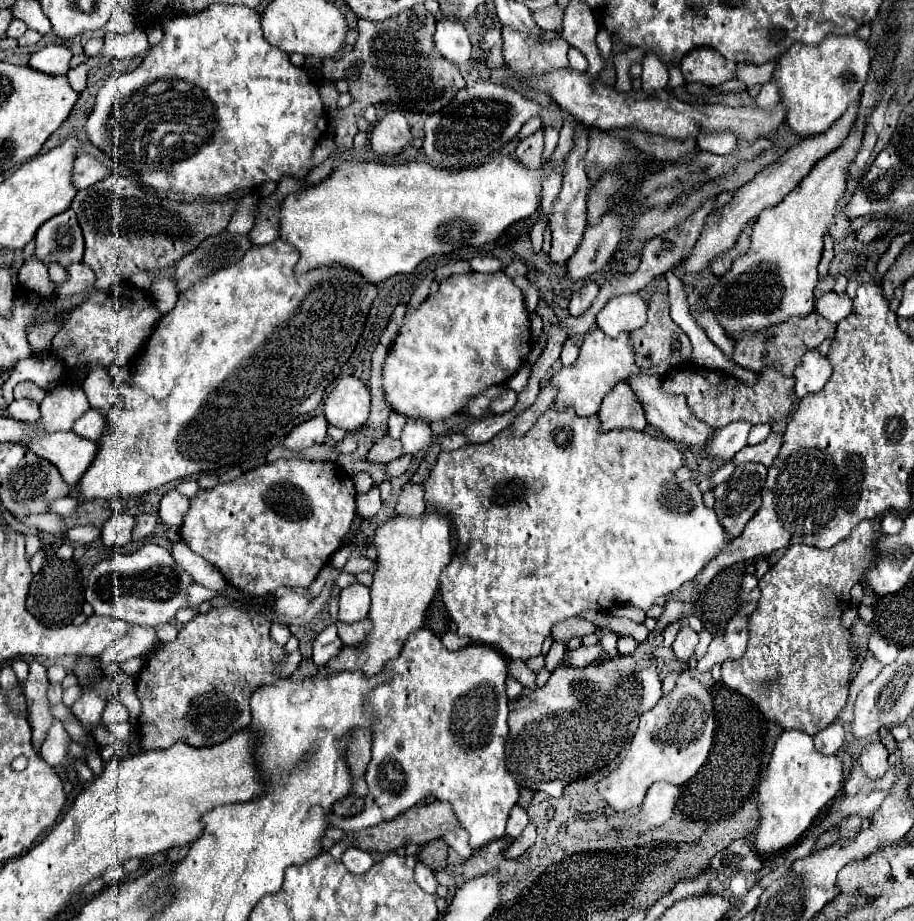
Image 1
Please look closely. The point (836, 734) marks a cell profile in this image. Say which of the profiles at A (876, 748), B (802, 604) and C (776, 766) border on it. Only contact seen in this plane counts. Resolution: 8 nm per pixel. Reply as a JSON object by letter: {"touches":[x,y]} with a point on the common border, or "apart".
{"A":"apart","B":{"touches":[824,727]},"C":{"touches":[819,750]}}

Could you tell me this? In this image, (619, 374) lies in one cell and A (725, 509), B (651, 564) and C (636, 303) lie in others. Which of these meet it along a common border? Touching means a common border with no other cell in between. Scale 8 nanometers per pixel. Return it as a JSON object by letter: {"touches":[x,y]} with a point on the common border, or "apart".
{"A":"apart","B":{"touches":[574,410]},"C":{"touches":[611,336]}}

